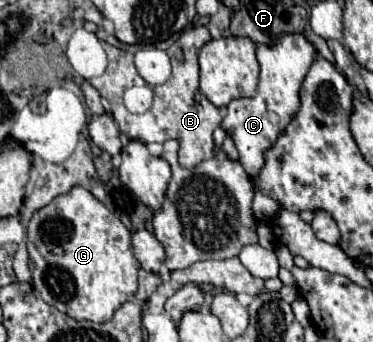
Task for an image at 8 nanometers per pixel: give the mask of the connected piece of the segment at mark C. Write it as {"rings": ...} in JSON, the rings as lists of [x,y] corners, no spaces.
{"rings":[[[293,34],[293,38],[281,38],[277,46],[259,46],[257,62],[261,66],[257,94],[253,98],[239,98],[227,106],[227,116],[221,122],[221,128],[231,136],[239,150],[239,162],[245,172],[255,178],[265,164],[265,152],[273,148],[277,138],[285,132],[287,124],[297,114],[299,88],[309,72],[309,66],[315,60],[315,48],[303,34]]]}

